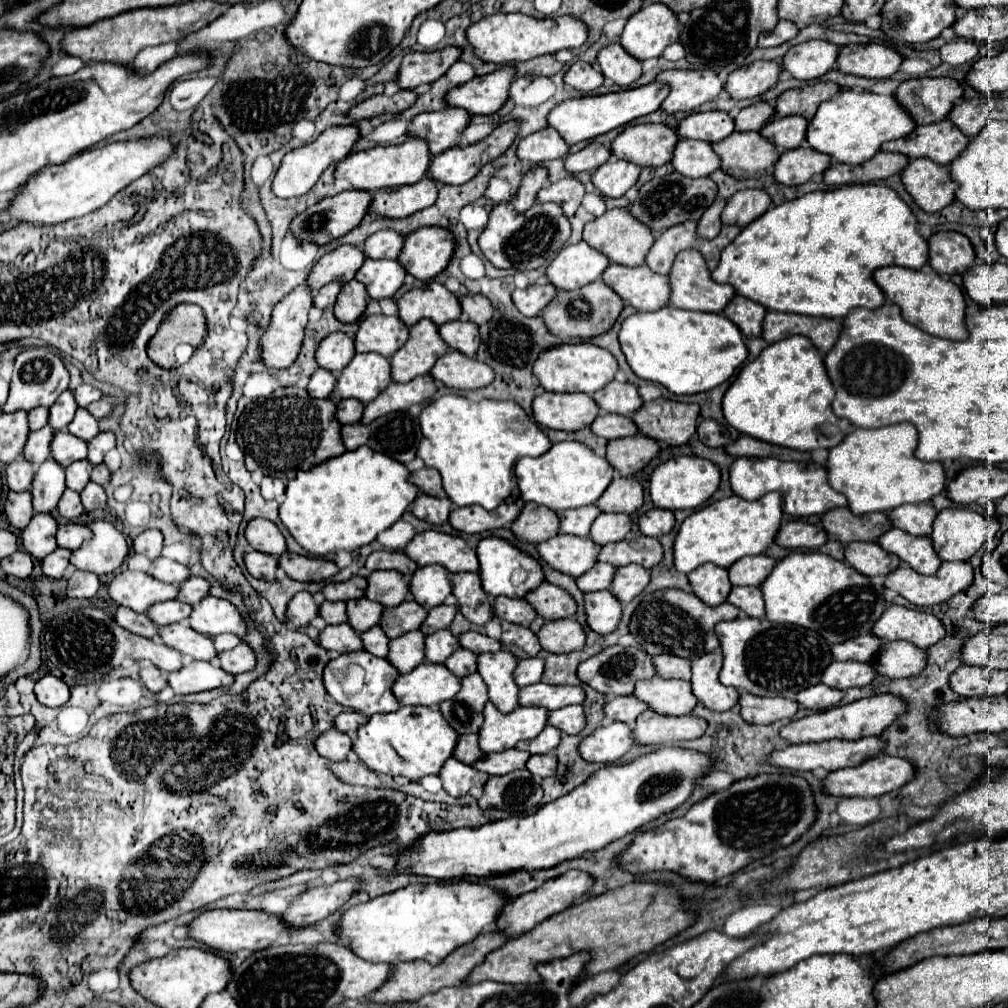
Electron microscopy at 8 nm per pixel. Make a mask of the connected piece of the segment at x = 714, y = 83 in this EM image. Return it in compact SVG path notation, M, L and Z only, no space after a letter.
M666 70L656 76L656 82L666 84L670 88L668 98L662 102L660 110L674 112L692 112L700 104L714 100L724 82L718 78L714 70Z

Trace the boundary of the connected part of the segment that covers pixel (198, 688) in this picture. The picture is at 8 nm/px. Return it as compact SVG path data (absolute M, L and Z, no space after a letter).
M192 660L184 664L178 672L170 672L166 680L176 694L192 694L220 686L230 686L234 682L234 676L230 676L220 666L214 666L210 662Z

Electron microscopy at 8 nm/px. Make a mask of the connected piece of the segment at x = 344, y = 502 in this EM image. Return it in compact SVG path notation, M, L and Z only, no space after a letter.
M360 446L358 450L344 452L342 456L318 464L318 468L310 468L310 472L298 472L298 476L286 486L286 500L280 504L280 520L292 538L312 556L326 556L338 550L352 552L370 544L378 532L400 520L404 510L414 502L418 488L408 482L408 476L408 468L400 462L374 452L368 446Z

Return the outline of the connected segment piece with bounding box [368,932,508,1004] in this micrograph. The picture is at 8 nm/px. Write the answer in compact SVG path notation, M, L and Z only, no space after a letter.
M486 932L482 936L478 936L478 940L472 940L470 944L462 944L462 948L456 948L446 960L442 960L438 966L430 966L424 960L414 960L410 964L396 964L386 980L386 984L382 984L368 1000L376 1002L376 1004L392 1004L398 1000L420 1000L424 994L430 992L438 992L440 988L446 986L458 986L464 982L464 978L478 966L484 962L486 954L496 950L498 946L502 946L508 938L502 932Z

